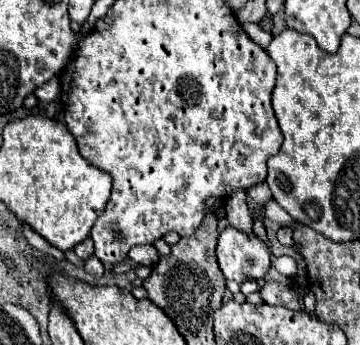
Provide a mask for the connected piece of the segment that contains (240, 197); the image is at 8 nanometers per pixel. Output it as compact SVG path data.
M243 190L233 192L229 196L229 200L225 202L225 210L227 210L227 220L233 228L237 228L245 234L253 232L253 218L251 218L251 212L247 208L247 196Z

